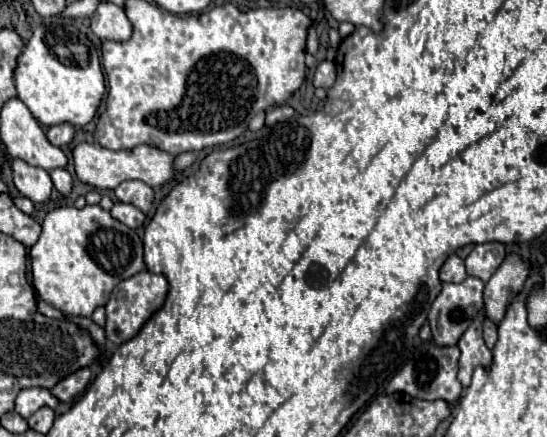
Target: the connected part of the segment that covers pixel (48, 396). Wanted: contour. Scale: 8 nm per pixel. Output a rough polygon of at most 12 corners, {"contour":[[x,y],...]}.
{"contour":[[42,387],[16,397],[16,413],[28,419],[40,407],[56,409],[58,399]]}

